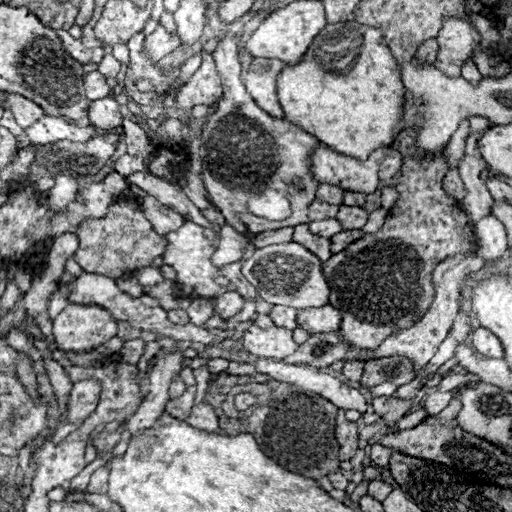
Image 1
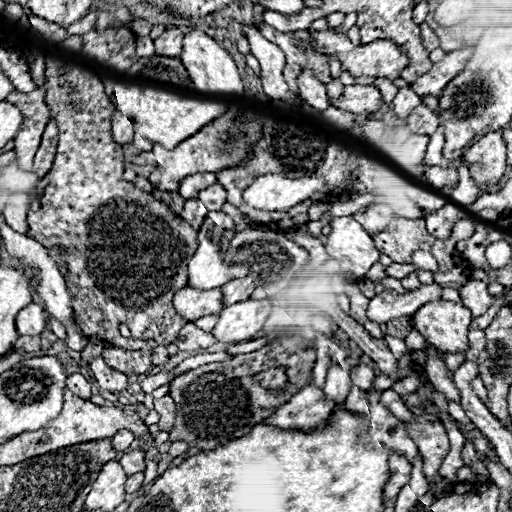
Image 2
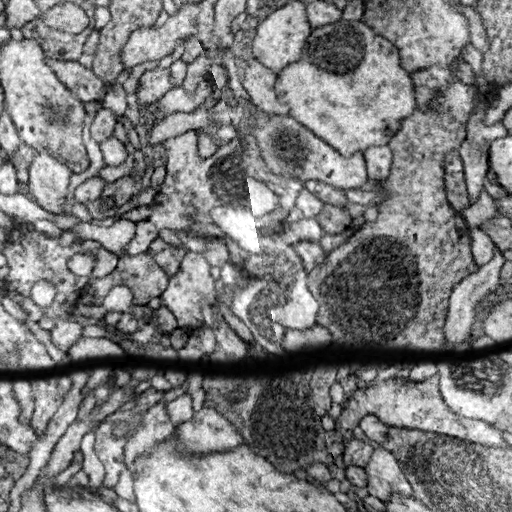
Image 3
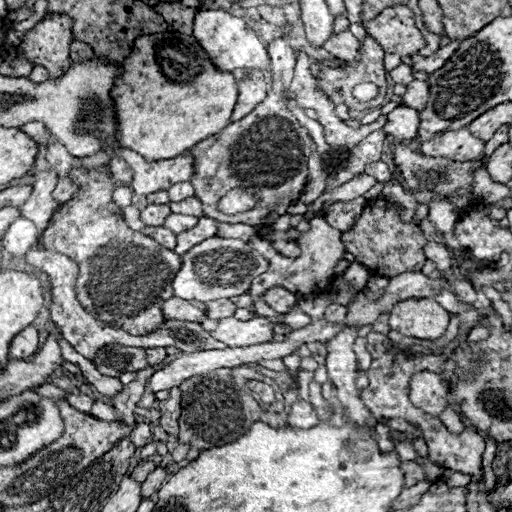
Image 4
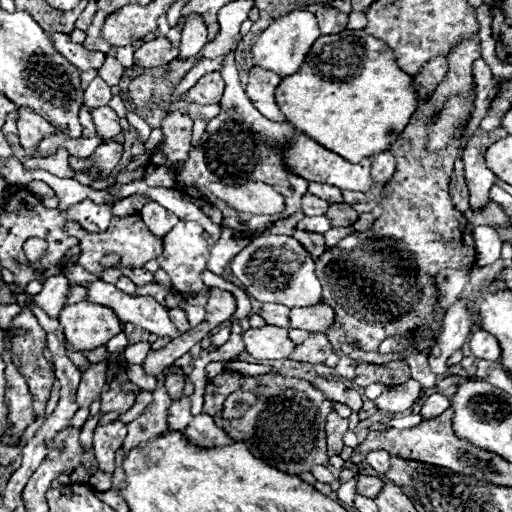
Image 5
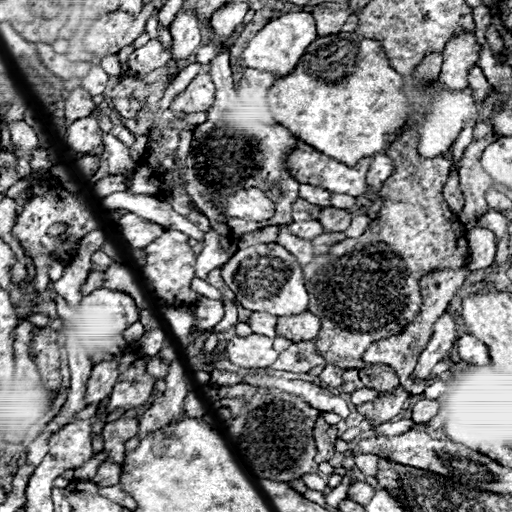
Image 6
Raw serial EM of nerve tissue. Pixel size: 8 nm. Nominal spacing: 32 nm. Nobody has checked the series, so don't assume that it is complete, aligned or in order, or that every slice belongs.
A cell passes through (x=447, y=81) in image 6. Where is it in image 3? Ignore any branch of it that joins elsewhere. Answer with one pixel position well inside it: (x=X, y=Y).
(x=391, y=292)

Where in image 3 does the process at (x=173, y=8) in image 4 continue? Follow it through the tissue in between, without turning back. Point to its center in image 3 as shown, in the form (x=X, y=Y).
(x=320, y=13)

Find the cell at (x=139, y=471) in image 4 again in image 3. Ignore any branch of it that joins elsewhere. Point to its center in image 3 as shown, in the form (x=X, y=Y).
(x=358, y=453)

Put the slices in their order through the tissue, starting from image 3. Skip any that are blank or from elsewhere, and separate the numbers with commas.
3, 2, 5, 6, 1, 4

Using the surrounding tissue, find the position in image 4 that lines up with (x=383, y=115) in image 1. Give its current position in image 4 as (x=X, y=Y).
(x=130, y=121)

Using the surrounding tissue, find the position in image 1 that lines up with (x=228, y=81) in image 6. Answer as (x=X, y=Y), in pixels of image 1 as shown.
(x=235, y=73)

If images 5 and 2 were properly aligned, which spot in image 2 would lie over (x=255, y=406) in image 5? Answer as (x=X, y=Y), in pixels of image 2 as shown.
(x=249, y=384)

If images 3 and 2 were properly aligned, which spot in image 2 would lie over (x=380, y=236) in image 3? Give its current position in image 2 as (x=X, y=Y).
(x=121, y=198)

